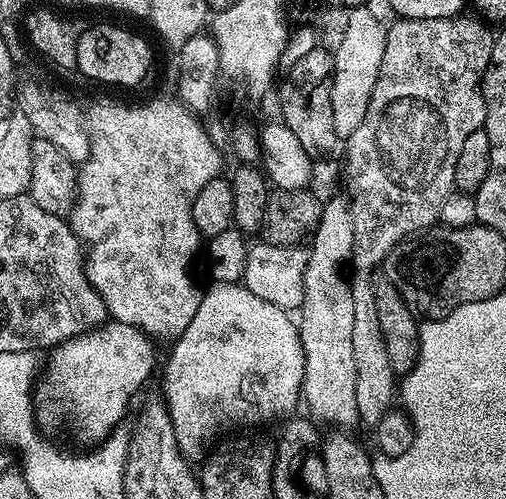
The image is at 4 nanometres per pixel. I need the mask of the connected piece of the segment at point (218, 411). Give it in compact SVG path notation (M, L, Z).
M213 283L210 286L210 289L206 288L201 294L199 311L195 311L195 319L191 319L191 323L187 323L187 327L181 332L181 336L172 342L173 350L170 351L169 358L165 361L165 378L161 381L161 389L165 392L163 404L169 411L171 427L175 431L177 446L181 454L193 463L200 462L206 456L207 450L218 440L216 437L224 429L233 429L236 425L257 425L260 421L271 420L272 417L288 418L294 412L292 409L299 405L302 400L303 390L301 384L305 378L305 356L303 355L301 330L298 322L294 318L292 321L289 318L292 316L286 310L275 307L275 303L267 303L267 299L259 299L259 295L251 295L251 291L241 283L231 285Z

